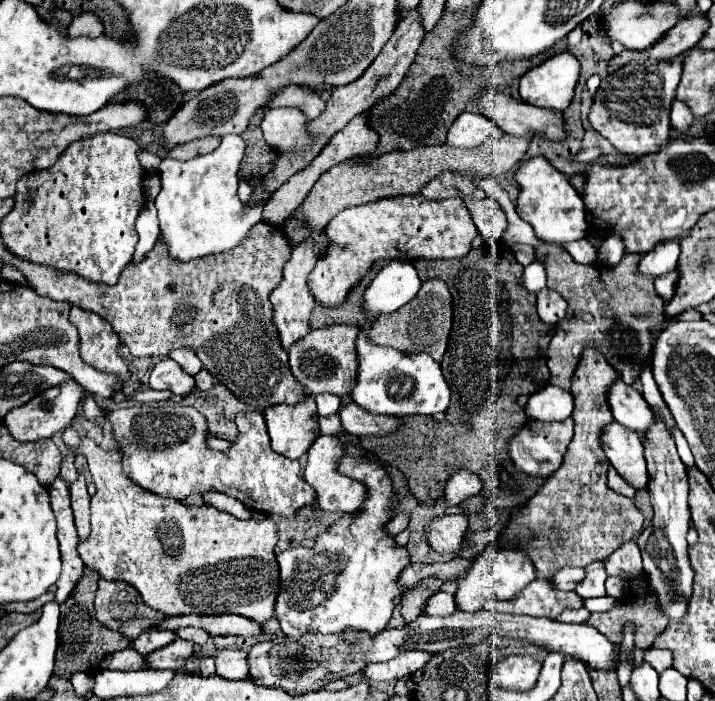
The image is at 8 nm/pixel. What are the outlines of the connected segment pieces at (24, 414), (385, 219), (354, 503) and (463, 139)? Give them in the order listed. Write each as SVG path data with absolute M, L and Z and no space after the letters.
M67 381L67 383L51 387L45 393L33 397L29 403L11 409L5 415L3 423L5 423L5 427L9 429L9 433L17 441L43 441L43 439L51 439L55 433L65 431L69 427L71 419L77 413L81 397L83 397L83 387L79 383L75 383L75 381Z
M419 193L349 207L327 225L325 235L329 237L329 249L309 273L307 285L313 299L329 309L345 301L345 293L371 271L377 259L461 259L471 251L477 227L461 199L429 201Z
M321 435L309 449L309 461L305 467L305 481L317 491L317 503L323 511L339 511L339 513L355 513L361 511L361 503L365 503L367 489L361 481L353 481L343 473L337 473L337 465L341 461L341 453L345 453L341 439Z
M461 113L453 125L449 127L447 145L461 147L461 149L473 149L477 145L483 145L483 141L497 141L503 133L485 117L483 113Z

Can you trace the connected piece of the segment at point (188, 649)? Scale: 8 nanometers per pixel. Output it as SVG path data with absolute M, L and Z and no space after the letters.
M175 639L171 645L157 649L155 653L149 653L147 659L147 667L149 669L181 669L185 665L187 659L191 659L197 651L197 645L193 641L185 641L185 639Z

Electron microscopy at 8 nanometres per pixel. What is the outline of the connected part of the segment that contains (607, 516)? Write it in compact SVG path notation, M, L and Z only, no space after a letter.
M585 349L579 367L573 375L575 397L575 437L567 449L563 465L553 473L545 485L529 499L529 503L509 519L507 527L497 537L497 545L503 549L521 549L533 561L537 575L543 579L553 577L557 569L565 565L585 567L593 561L609 557L625 541L637 539L643 529L643 515L635 503L627 497L613 493L607 485L609 459L603 453L601 433L603 427L613 421L609 413L609 385L619 375L605 361L597 349Z

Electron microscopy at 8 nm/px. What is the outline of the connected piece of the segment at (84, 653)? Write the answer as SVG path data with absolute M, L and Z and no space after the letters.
M85 573L85 577L77 583L75 591L71 597L61 605L61 625L59 625L59 647L57 647L57 657L55 657L55 675L61 675L65 679L71 679L73 673L87 671L87 673L97 673L99 663L103 657L129 647L129 641L121 633L113 633L111 629L103 627L95 619L95 591L97 591L97 575L95 573Z

